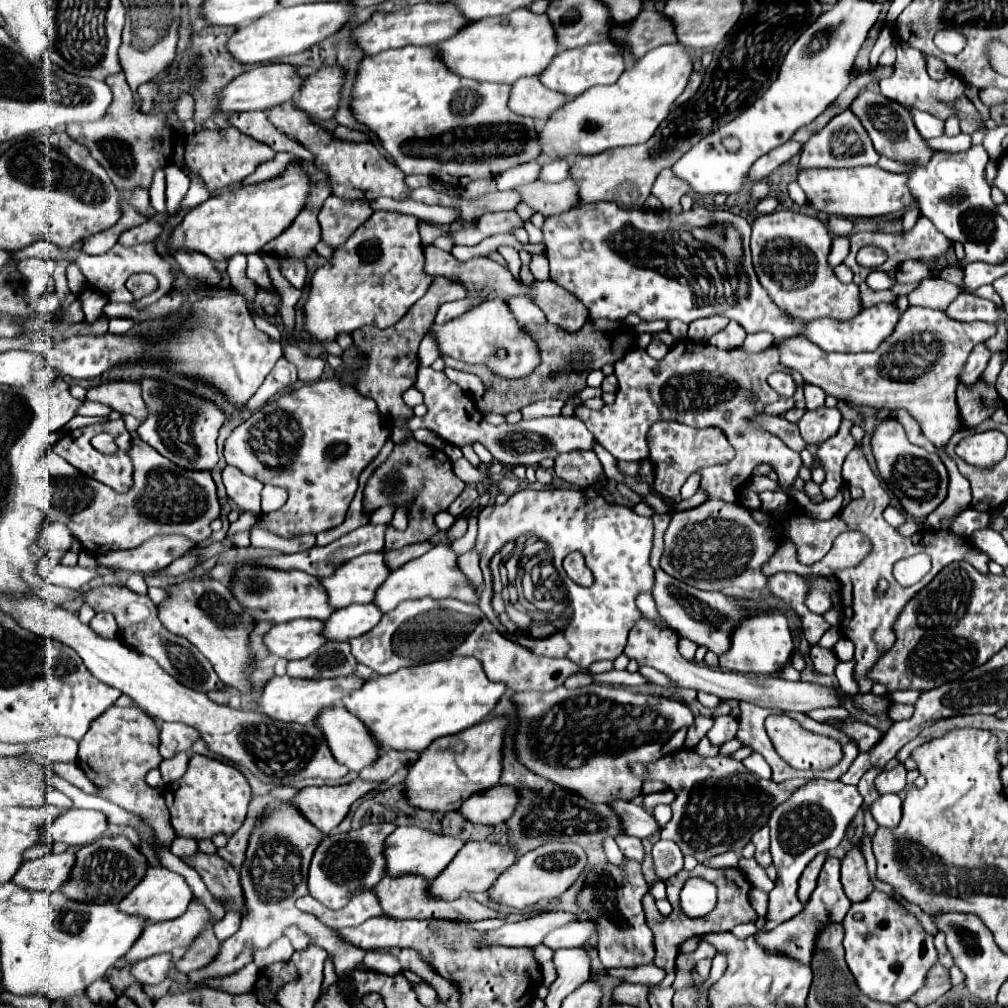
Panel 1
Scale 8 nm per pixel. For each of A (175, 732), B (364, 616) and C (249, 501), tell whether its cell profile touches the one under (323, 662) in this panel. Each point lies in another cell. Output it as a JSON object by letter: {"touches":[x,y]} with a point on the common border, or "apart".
{"A":"apart","B":{"touches":[338,640]},"C":"apart"}

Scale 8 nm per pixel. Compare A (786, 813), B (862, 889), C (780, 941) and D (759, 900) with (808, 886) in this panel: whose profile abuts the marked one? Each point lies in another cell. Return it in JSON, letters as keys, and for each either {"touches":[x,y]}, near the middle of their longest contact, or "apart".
{"A":{"touches":[804,871]},"B":"apart","C":{"touches":[817,879]},"D":"apart"}

